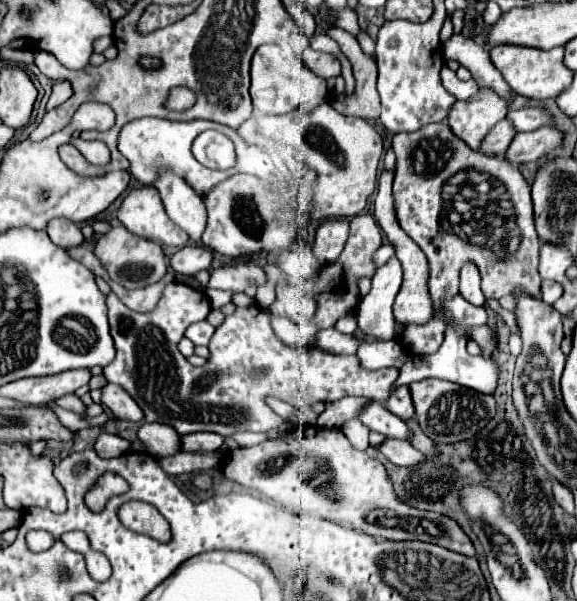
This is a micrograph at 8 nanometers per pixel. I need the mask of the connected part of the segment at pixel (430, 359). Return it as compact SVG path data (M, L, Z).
M458 294L458 296L448 298L448 300L442 300L440 314L446 320L444 322L446 324L446 336L444 336L442 346L438 348L438 352L434 352L430 356L410 356L406 360L406 364L400 368L400 376L398 376L398 384L396 386L412 384L416 380L432 376L432 378L442 378L442 380L450 380L454 384L462 384L462 386L474 388L476 392L482 392L482 394L492 394L494 388L496 388L496 380L498 380L496 364L490 358L470 356L466 352L466 344L470 340L470 328L476 328L476 326L482 326L482 324L488 322L486 310L482 306L474 306L474 304L466 302Z

